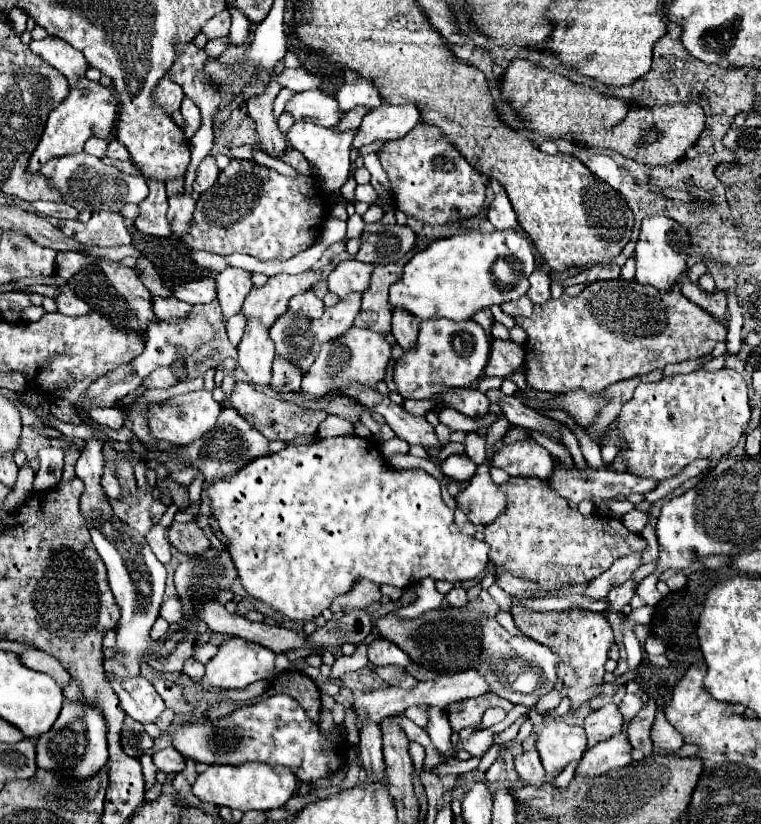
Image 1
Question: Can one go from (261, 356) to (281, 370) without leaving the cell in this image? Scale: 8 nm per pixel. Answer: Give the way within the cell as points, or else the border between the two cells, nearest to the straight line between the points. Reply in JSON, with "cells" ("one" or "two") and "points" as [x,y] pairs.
{"cells":"two","points":[[270,388],[272,378],[271,370],[275,354]]}

